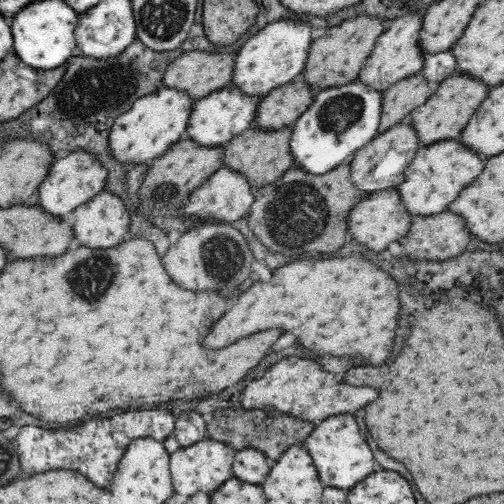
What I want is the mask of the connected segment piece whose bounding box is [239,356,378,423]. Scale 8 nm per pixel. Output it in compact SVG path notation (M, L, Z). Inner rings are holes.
M282 358L278 364L270 366L268 372L260 378L250 382L239 400L240 407L244 409L272 408L284 412L292 417L303 418L308 422L321 422L323 419L354 412L364 404L376 400L374 388L358 388L350 384L342 384L334 378L334 374L326 372L318 362L308 358Z

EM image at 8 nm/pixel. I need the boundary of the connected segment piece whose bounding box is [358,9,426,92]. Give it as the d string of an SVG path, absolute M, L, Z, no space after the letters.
M410 9L390 22L384 34L377 38L374 50L360 70L359 79L374 90L383 92L396 82L418 74L424 67L426 52L421 46L421 30L423 28L422 10Z

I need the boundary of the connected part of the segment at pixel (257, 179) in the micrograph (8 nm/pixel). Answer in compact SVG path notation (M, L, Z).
M292 125L280 128L280 130L264 130L252 126L224 144L223 164L241 172L252 182L252 187L255 189L266 187L280 178L287 170L296 166L295 158L290 150L292 131Z

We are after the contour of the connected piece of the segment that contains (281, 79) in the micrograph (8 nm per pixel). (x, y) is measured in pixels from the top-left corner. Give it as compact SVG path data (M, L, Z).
M280 18L266 24L248 38L238 52L230 84L237 86L246 94L256 94L262 98L272 89L300 78L312 50L312 32L313 28L300 20Z

